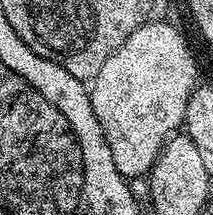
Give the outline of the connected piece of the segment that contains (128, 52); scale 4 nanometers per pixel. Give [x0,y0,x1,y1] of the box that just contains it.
[92,26,193,180]

